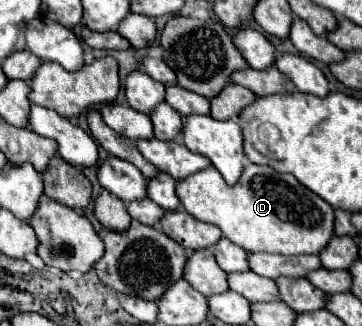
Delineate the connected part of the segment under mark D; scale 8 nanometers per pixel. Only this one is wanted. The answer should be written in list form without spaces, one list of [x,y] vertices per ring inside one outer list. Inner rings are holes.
[[[247,162],[235,186],[227,186],[213,166],[177,182],[175,194],[191,216],[221,228],[233,244],[247,252],[271,252],[285,256],[319,254],[333,236],[333,206],[299,184],[295,176],[275,172],[271,166]]]

